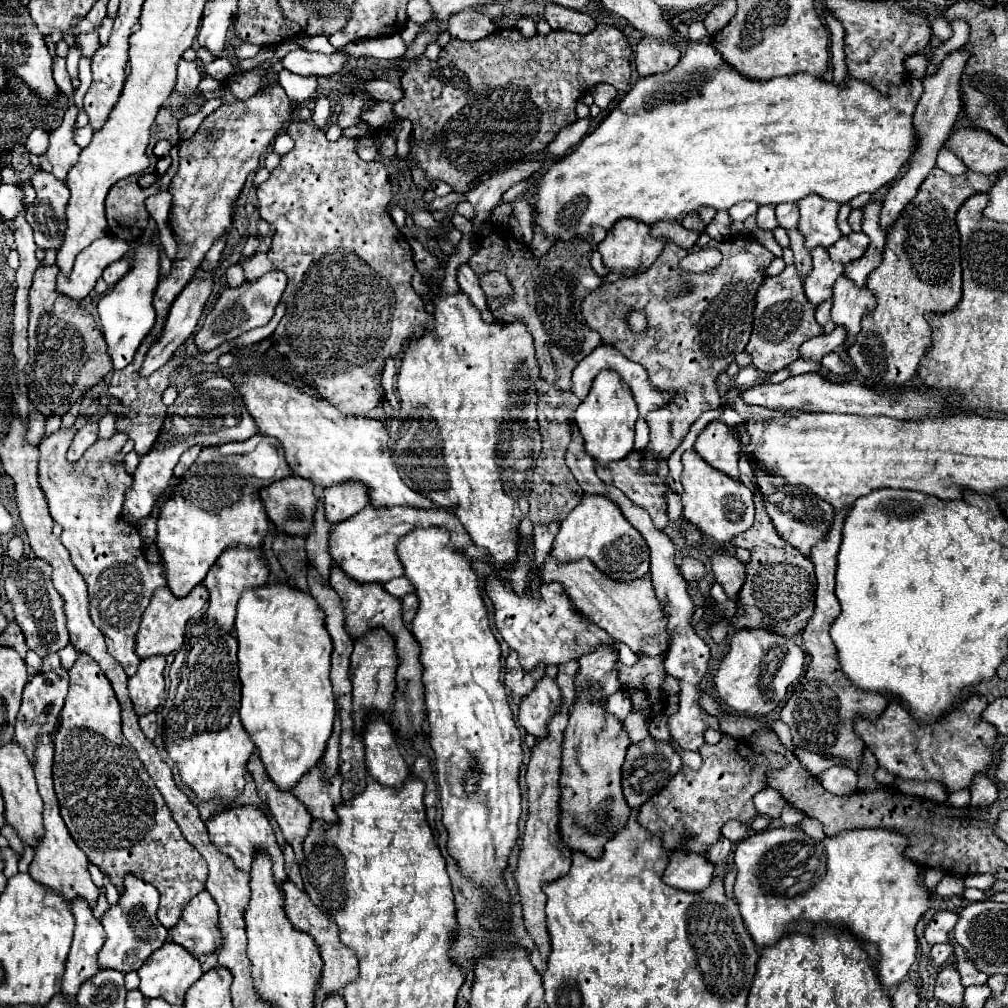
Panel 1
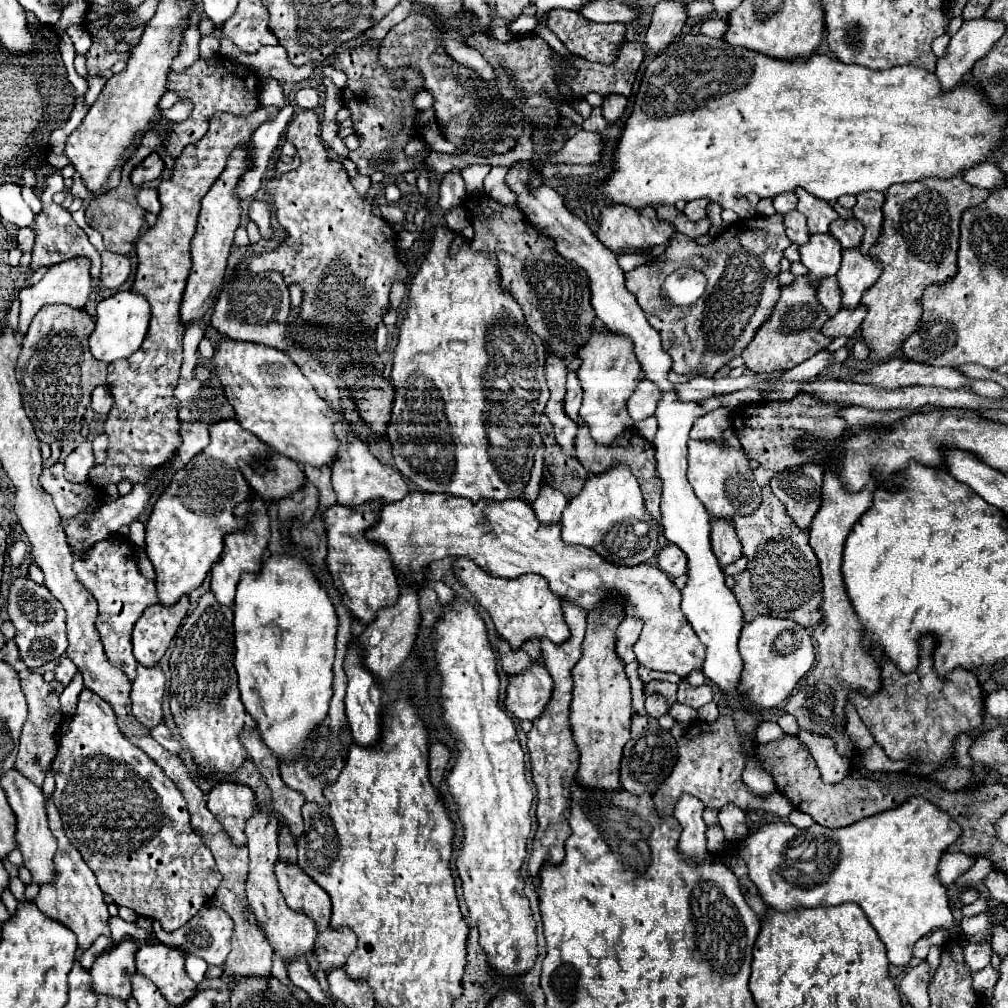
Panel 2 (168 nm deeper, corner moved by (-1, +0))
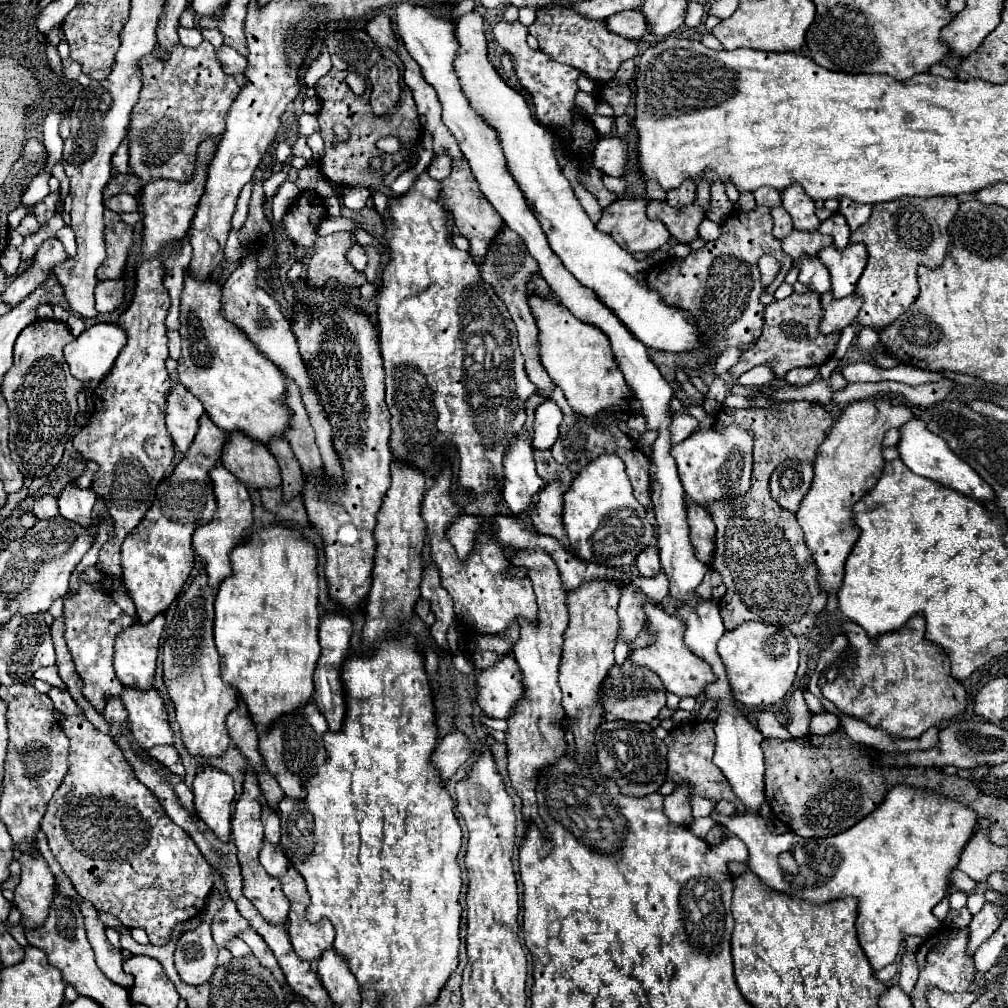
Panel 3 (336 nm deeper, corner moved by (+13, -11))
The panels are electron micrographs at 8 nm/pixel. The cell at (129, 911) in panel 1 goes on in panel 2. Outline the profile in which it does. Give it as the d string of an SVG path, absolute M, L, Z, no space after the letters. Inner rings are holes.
M129 935L111 951L101 953L91 967L95 993L107 993L127 999L131 995L131 977L137 973L137 951L139 941Z

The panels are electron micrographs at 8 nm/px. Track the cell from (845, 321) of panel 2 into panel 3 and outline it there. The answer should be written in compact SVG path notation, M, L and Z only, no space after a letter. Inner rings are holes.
M825 292L821 296L823 306L823 320L821 320L821 332L831 334L835 330L843 330L851 322L855 322L859 310L861 310L863 298L857 294L849 294L845 298L835 298L831 292Z

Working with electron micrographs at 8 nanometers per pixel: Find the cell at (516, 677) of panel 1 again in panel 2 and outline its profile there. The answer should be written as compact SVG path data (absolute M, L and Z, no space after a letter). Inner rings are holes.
M503 641L499 645L497 653L499 653L499 659L501 659L503 671L509 677L523 673L527 667L531 667L533 663L537 663L541 659L539 641L531 641L531 645L525 645L525 649L517 649L517 651L511 651L511 647L507 645L507 641Z

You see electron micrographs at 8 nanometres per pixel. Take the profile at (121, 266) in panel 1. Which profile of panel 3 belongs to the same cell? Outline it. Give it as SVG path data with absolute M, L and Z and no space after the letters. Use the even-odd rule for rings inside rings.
M105 280L99 282L95 288L95 300L97 300L97 312L113 312L123 304L125 298L125 284L123 280Z

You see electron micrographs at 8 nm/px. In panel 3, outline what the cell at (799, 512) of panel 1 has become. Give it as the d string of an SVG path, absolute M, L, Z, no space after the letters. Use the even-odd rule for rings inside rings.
M785 460L771 476L771 496L783 508L797 512L803 496L809 492L813 480L813 464Z

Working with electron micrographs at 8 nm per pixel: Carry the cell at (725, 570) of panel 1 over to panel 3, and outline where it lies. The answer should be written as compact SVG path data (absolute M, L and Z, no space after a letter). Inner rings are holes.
M687 500L687 522L689 522L689 538L695 548L695 556L709 564L713 560L715 548L715 524L701 504L693 504Z

